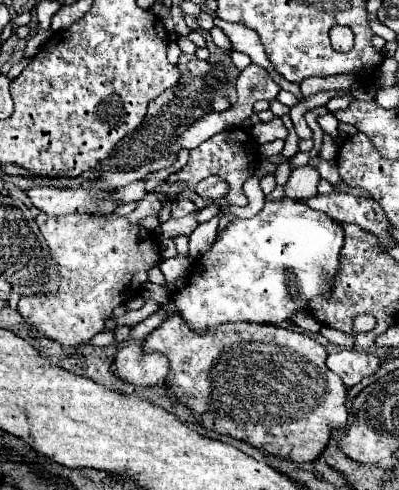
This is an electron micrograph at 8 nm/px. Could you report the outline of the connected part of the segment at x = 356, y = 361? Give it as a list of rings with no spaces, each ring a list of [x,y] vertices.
[[[343,349],[327,357],[327,367],[337,373],[347,387],[357,385],[361,379],[375,375],[381,367],[381,359],[355,349]]]

